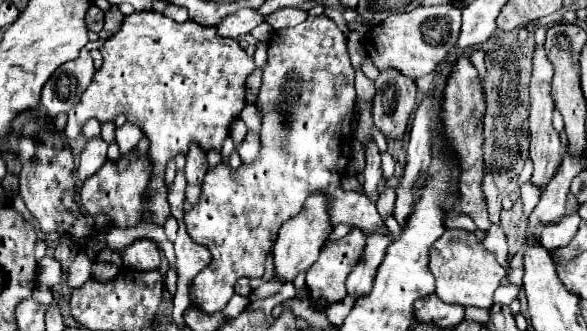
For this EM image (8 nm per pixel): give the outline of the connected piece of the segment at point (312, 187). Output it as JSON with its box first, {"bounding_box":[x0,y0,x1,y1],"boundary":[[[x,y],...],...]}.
{"bounding_box":[185,16,377,314],"boundary":[[[319,16],[319,18],[309,18],[305,20],[303,24],[297,24],[293,28],[285,28],[285,30],[275,30],[269,38],[269,48],[267,48],[267,64],[263,68],[263,84],[261,84],[261,90],[259,90],[259,96],[257,96],[257,108],[261,112],[261,132],[259,132],[259,140],[261,140],[261,154],[255,162],[251,164],[241,164],[235,172],[231,168],[211,168],[205,178],[203,178],[203,184],[201,184],[201,198],[199,202],[189,210],[185,212],[185,226],[187,226],[187,232],[189,236],[193,238],[193,242],[205,246],[209,252],[211,252],[211,262],[207,264],[207,268],[203,268],[195,278],[193,278],[193,294],[201,306],[203,312],[207,314],[215,314],[215,312],[221,312],[225,308],[225,304],[231,300],[231,296],[235,294],[233,292],[233,286],[235,286],[235,280],[241,278],[241,276],[247,276],[247,278],[261,278],[263,272],[265,272],[265,258],[271,254],[271,248],[277,240],[277,232],[281,228],[281,224],[293,216],[299,214],[299,210],[303,208],[303,202],[307,200],[309,194],[313,192],[321,192],[329,198],[329,222],[331,226],[337,226],[337,224],[353,224],[361,230],[369,230],[377,224],[377,208],[375,204],[371,204],[361,192],[357,190],[343,190],[341,188],[341,174],[345,172],[347,168],[347,162],[349,162],[349,150],[351,150],[351,132],[353,132],[353,120],[355,120],[355,88],[353,88],[353,78],[355,78],[355,70],[351,68],[351,62],[349,62],[349,54],[347,54],[347,40],[345,40],[345,34],[337,28],[337,24],[333,20],[329,20],[327,16]]]}

